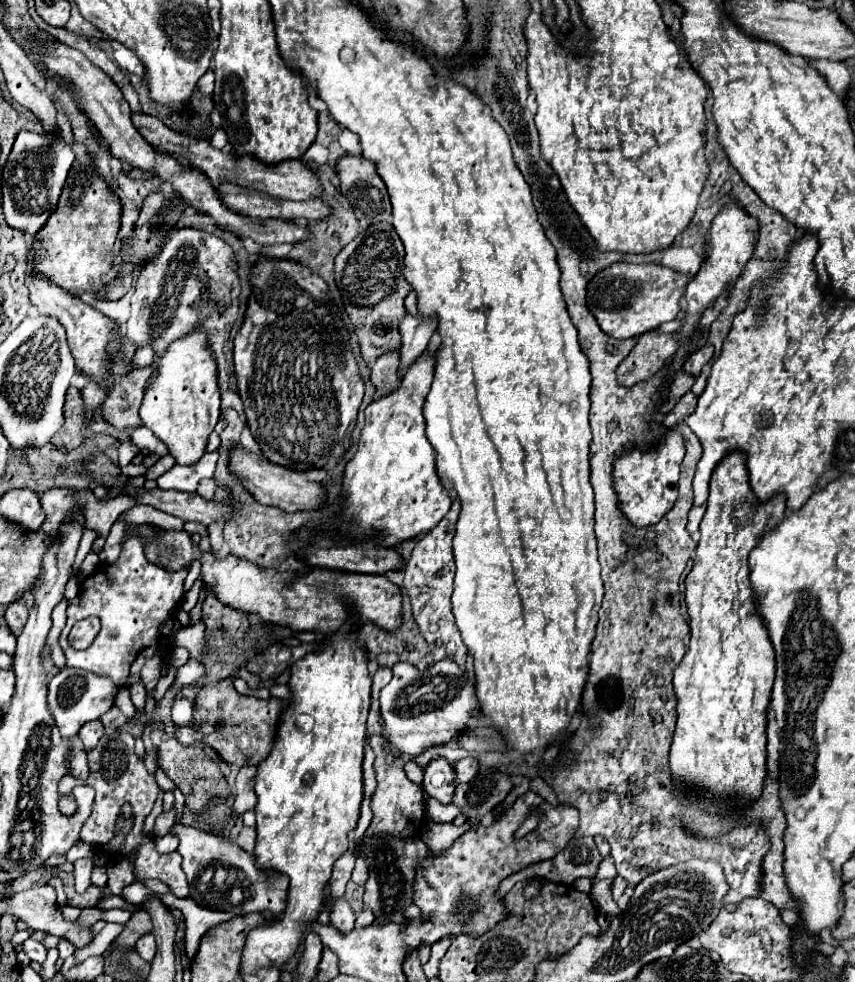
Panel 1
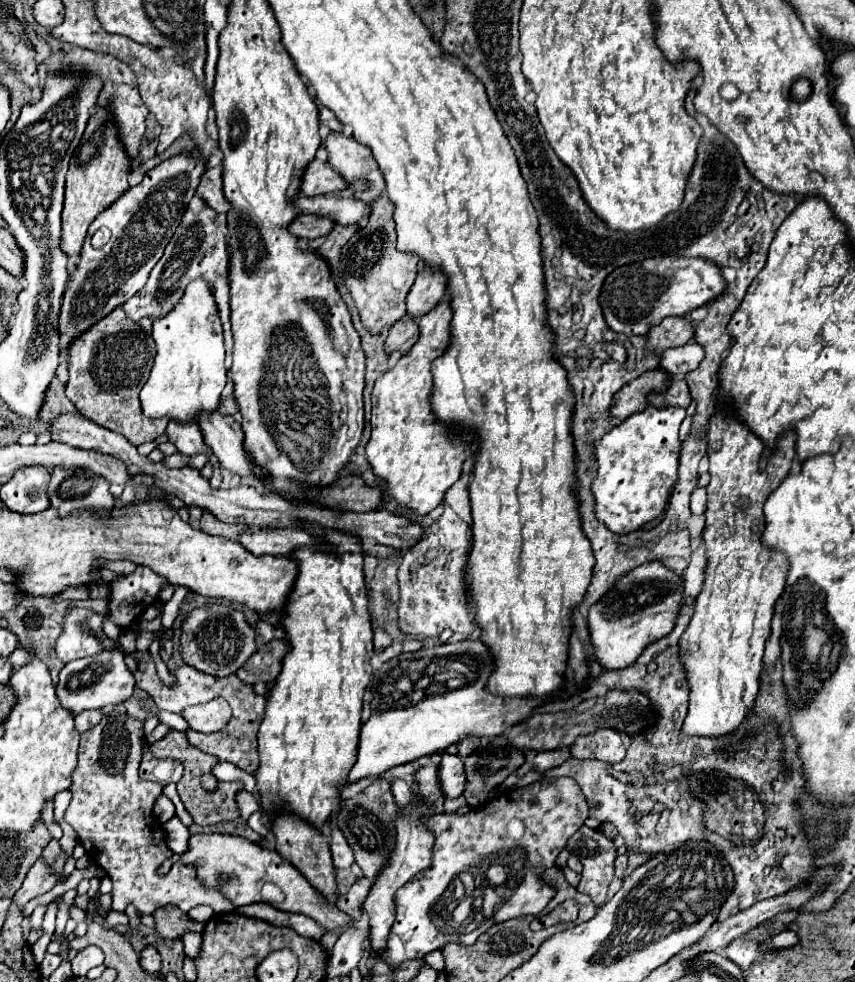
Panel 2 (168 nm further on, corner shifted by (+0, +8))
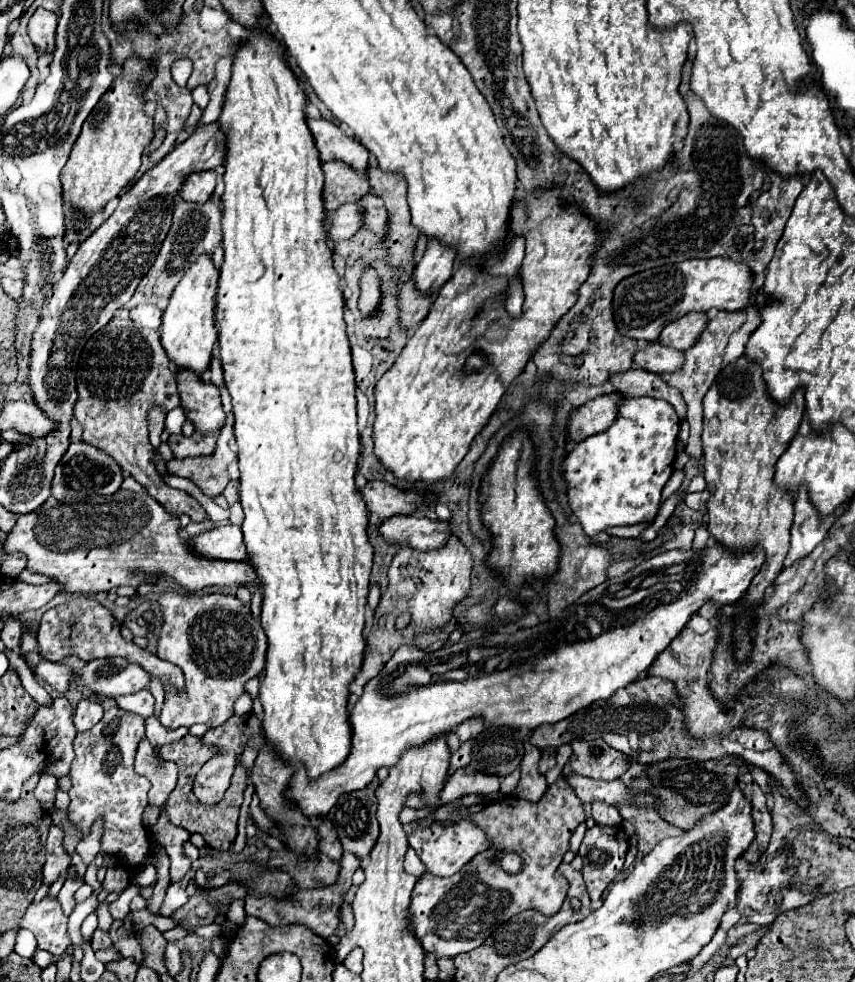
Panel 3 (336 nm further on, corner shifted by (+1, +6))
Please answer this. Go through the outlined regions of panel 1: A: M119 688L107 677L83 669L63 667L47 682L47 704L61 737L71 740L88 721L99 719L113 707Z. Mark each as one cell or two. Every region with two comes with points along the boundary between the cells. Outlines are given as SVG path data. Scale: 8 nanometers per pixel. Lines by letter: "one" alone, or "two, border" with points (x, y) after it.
A: one

